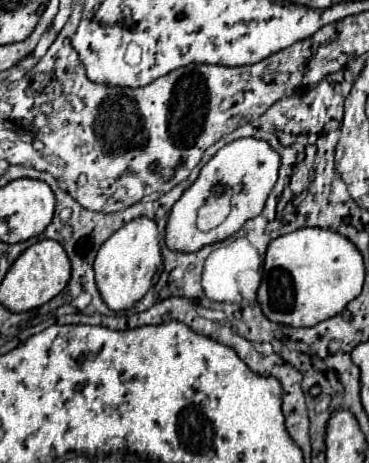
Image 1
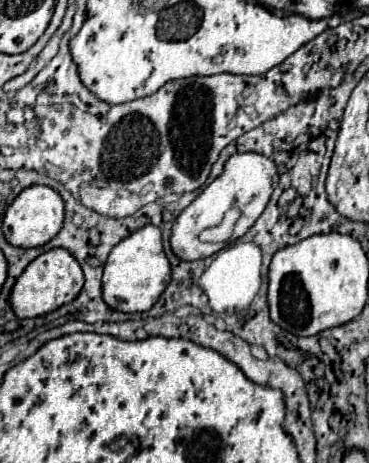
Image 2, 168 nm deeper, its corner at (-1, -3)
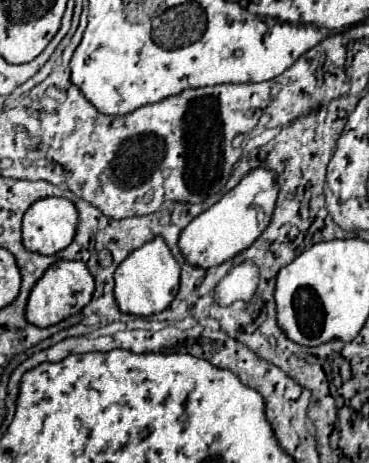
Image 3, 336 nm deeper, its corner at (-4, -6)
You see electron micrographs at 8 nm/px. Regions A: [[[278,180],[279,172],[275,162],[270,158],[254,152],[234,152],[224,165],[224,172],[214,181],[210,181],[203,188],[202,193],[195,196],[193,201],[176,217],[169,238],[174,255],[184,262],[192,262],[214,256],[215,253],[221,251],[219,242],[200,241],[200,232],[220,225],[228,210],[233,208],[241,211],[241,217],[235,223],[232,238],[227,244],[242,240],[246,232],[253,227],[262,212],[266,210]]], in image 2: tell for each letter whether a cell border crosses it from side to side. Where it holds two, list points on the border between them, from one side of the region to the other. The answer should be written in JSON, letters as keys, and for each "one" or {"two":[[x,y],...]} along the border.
{"A":"one"}

